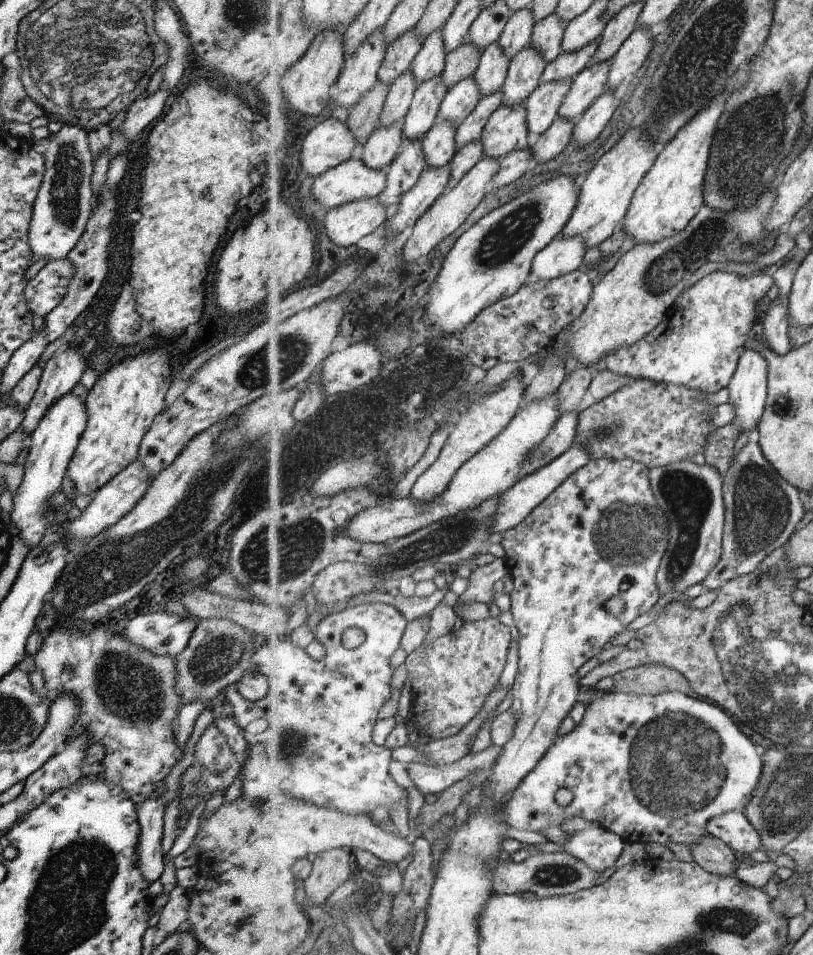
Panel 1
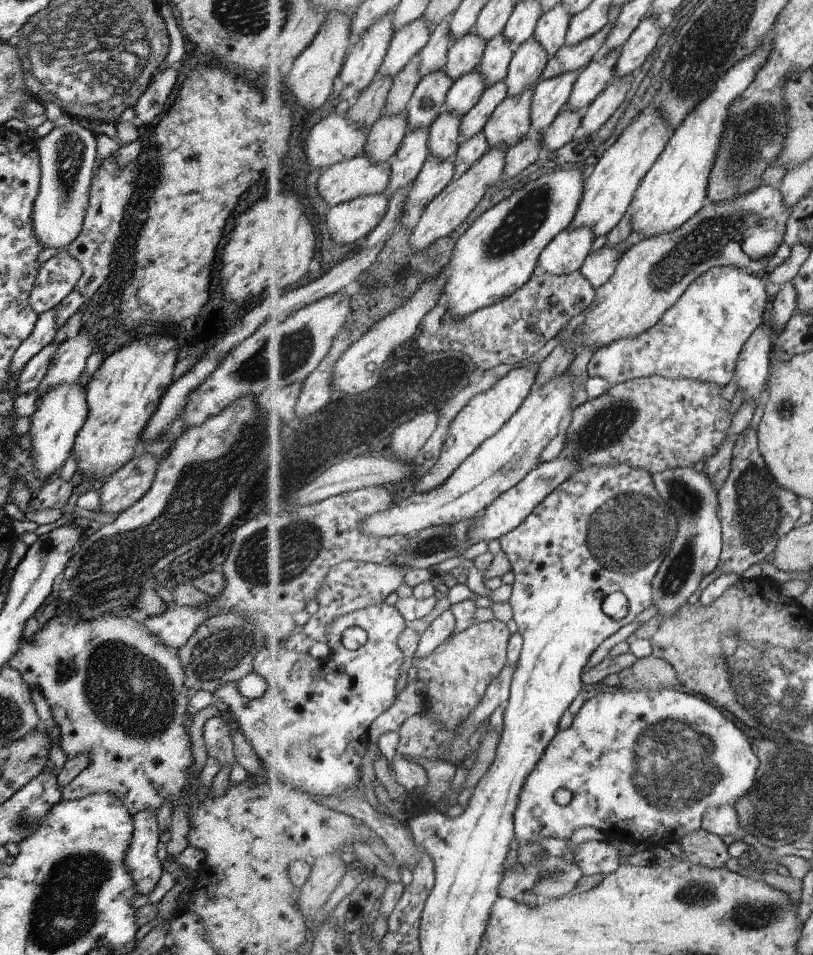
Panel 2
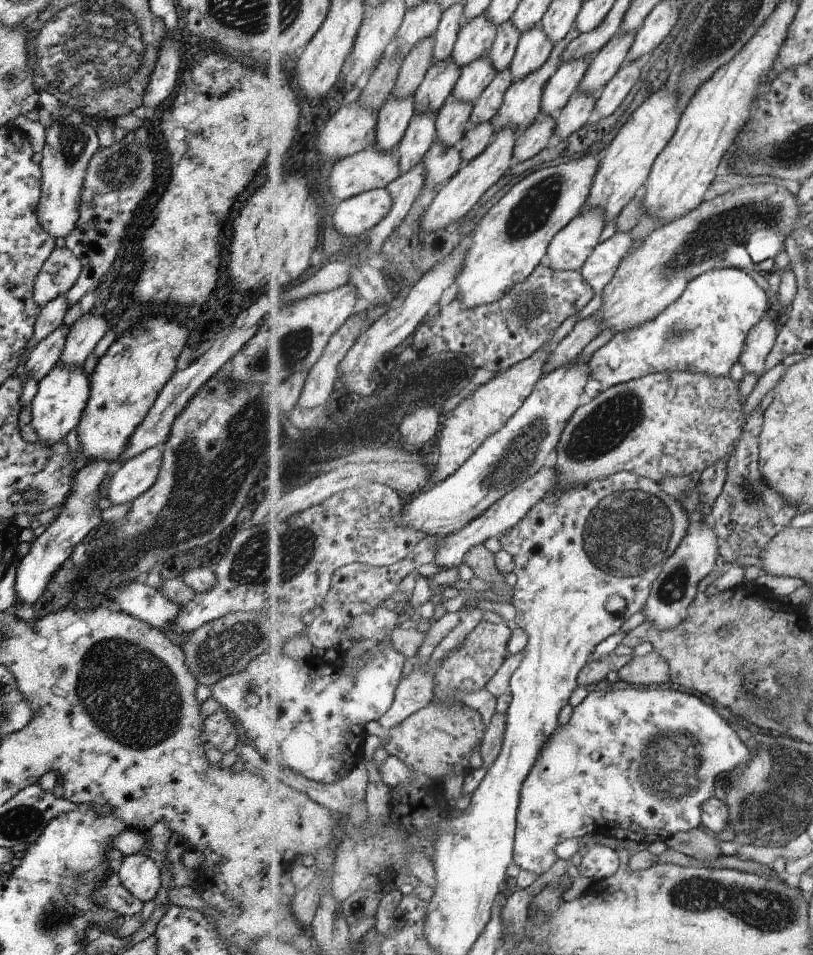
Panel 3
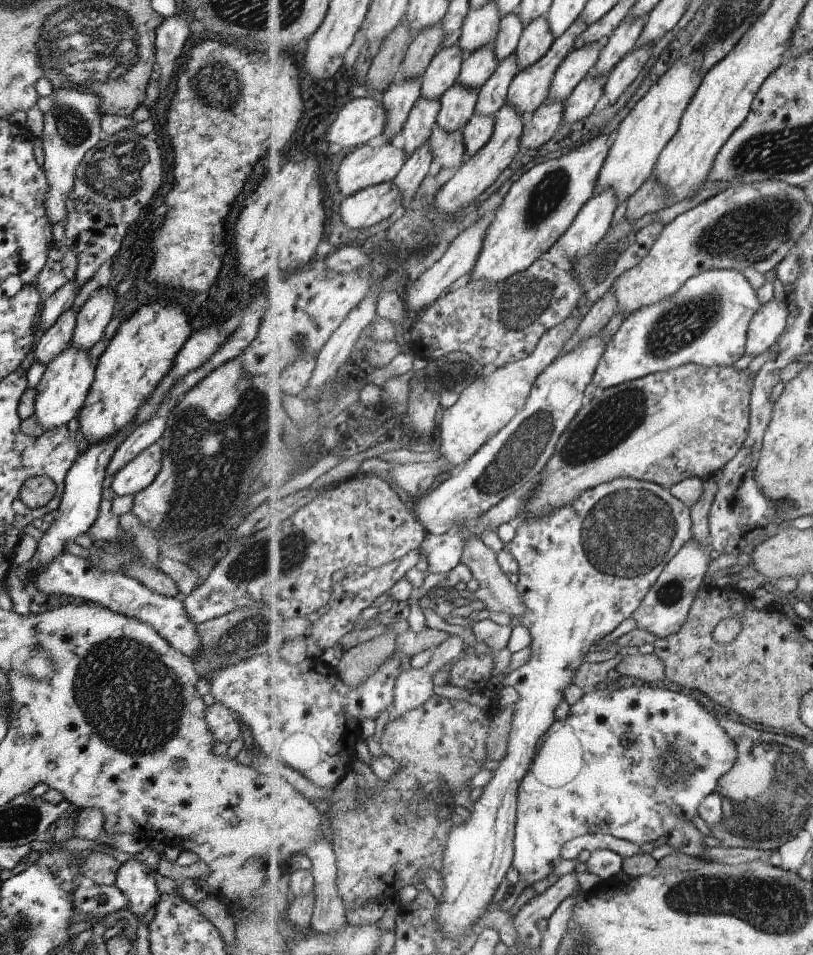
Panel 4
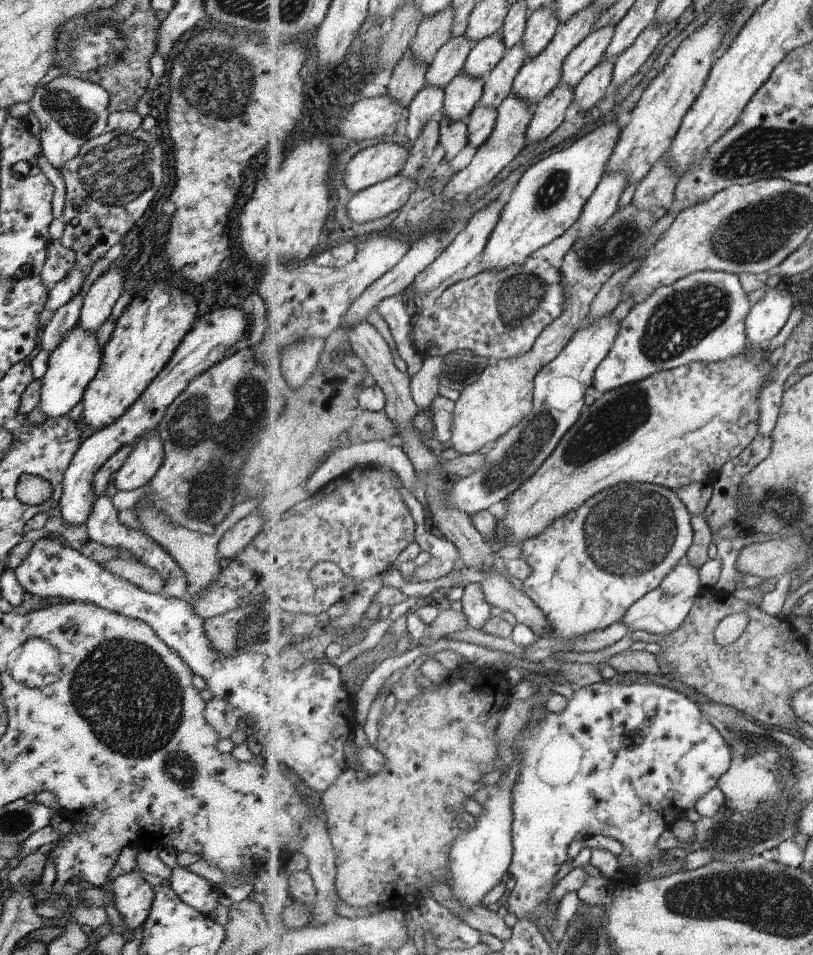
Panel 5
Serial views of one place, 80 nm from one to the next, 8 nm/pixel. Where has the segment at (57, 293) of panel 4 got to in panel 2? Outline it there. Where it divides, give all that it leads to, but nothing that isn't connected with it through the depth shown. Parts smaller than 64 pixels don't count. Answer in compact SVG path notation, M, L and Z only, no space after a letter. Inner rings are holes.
M56 306L37 316L31 334L15 349L9 363L10 376L23 365L43 346L51 343L56 332Z

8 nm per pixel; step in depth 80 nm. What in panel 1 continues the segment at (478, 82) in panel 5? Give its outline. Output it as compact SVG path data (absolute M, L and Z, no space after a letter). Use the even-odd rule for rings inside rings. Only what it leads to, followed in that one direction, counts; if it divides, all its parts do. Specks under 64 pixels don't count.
M437 120L433 128L423 138L423 150L427 167L442 167L449 164L456 155L456 132L453 121Z

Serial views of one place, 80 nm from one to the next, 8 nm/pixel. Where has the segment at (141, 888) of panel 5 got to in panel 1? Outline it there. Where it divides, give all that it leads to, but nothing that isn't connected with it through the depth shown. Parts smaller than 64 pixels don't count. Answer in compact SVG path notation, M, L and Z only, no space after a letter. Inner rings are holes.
M147 799L135 805L138 824L136 867L141 876L151 884L158 880L162 870L161 829L163 826L163 799Z

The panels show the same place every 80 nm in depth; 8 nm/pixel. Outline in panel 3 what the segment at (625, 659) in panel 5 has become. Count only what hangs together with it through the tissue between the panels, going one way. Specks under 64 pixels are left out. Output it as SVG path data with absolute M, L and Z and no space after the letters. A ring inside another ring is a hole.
M654 650L646 655L634 655L624 667L620 668L618 674L621 680L633 685L666 686L673 680L673 671L669 663Z

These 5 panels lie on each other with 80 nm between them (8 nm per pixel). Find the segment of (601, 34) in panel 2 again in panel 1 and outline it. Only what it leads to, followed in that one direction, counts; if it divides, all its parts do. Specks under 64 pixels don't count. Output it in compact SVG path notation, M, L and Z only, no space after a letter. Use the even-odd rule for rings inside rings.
M599 40L590 42L575 52L562 52L553 62L548 63L545 72L541 75L540 84L575 79L589 66L598 46Z

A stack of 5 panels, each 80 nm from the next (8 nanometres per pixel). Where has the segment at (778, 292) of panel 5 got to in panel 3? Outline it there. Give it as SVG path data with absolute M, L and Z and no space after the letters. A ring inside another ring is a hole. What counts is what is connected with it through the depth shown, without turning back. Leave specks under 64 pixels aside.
M769 313L749 331L745 343L744 354L740 362L745 368L745 374L751 373L759 378L766 370L766 360L775 346L780 331L777 330L777 322Z

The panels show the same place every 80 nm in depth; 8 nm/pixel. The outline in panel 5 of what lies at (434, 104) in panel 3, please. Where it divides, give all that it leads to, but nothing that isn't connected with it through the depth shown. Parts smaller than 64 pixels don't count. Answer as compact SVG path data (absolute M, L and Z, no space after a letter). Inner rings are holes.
M467 34L453 37L439 50L437 58L429 65L427 85L445 88L461 71L476 43Z

